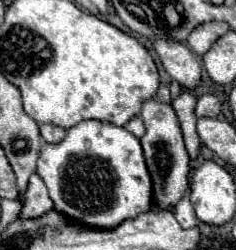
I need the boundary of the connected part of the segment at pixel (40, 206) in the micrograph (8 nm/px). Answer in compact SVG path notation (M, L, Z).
M33 174L29 178L29 188L25 190L25 196L21 196L21 200L23 200L23 210L19 218L39 218L53 208L53 202L47 194L47 186L39 178L39 174Z

